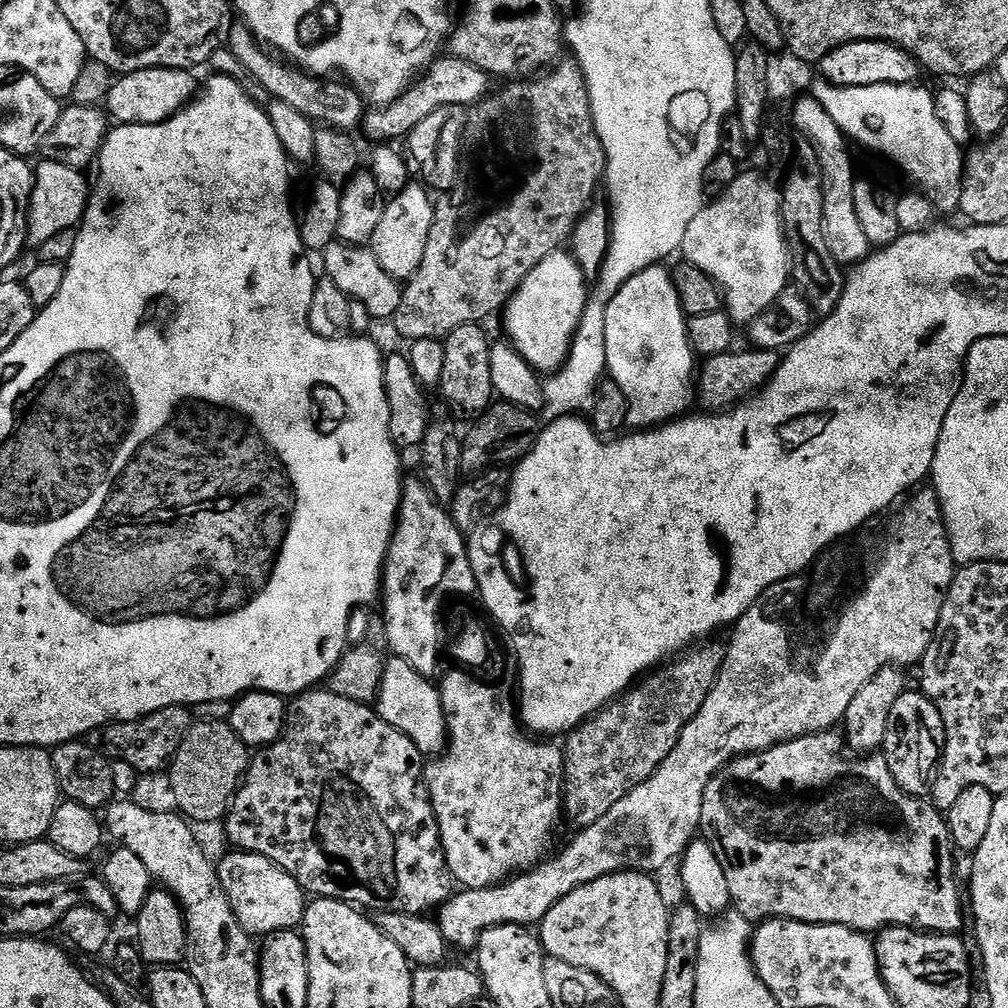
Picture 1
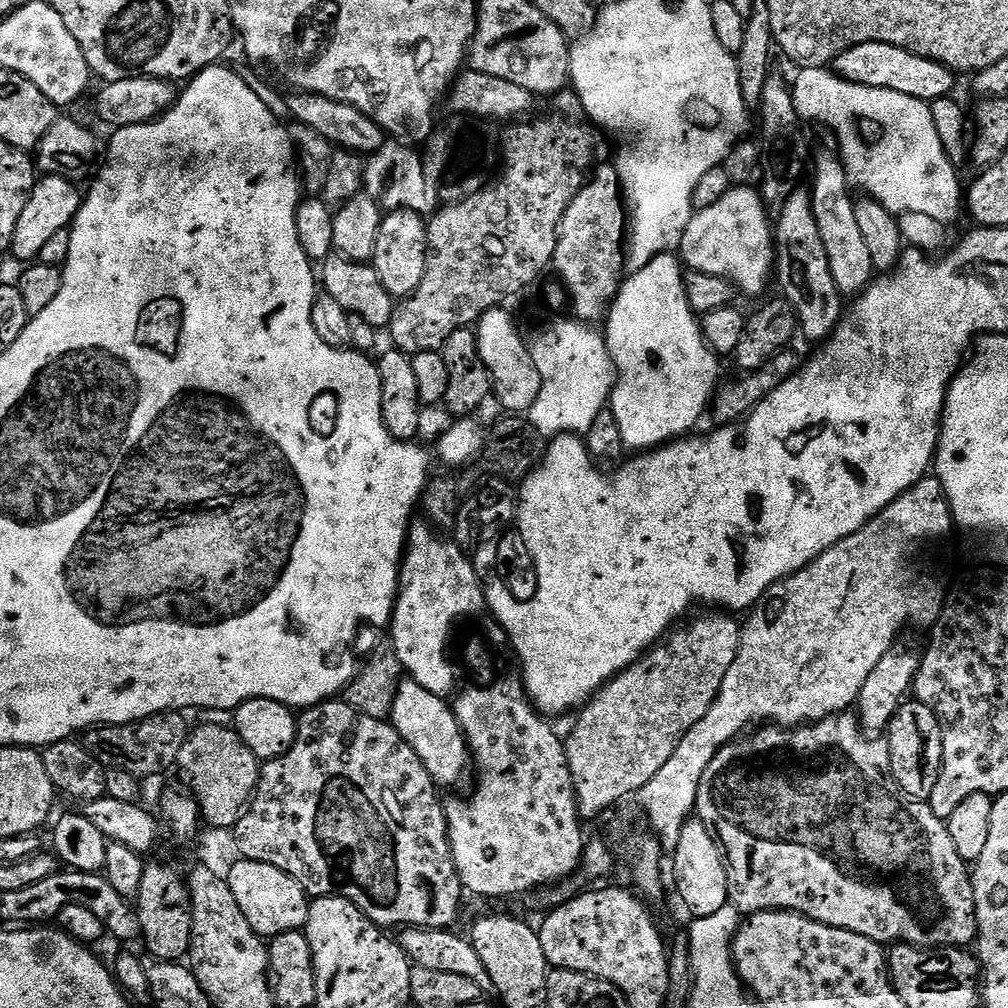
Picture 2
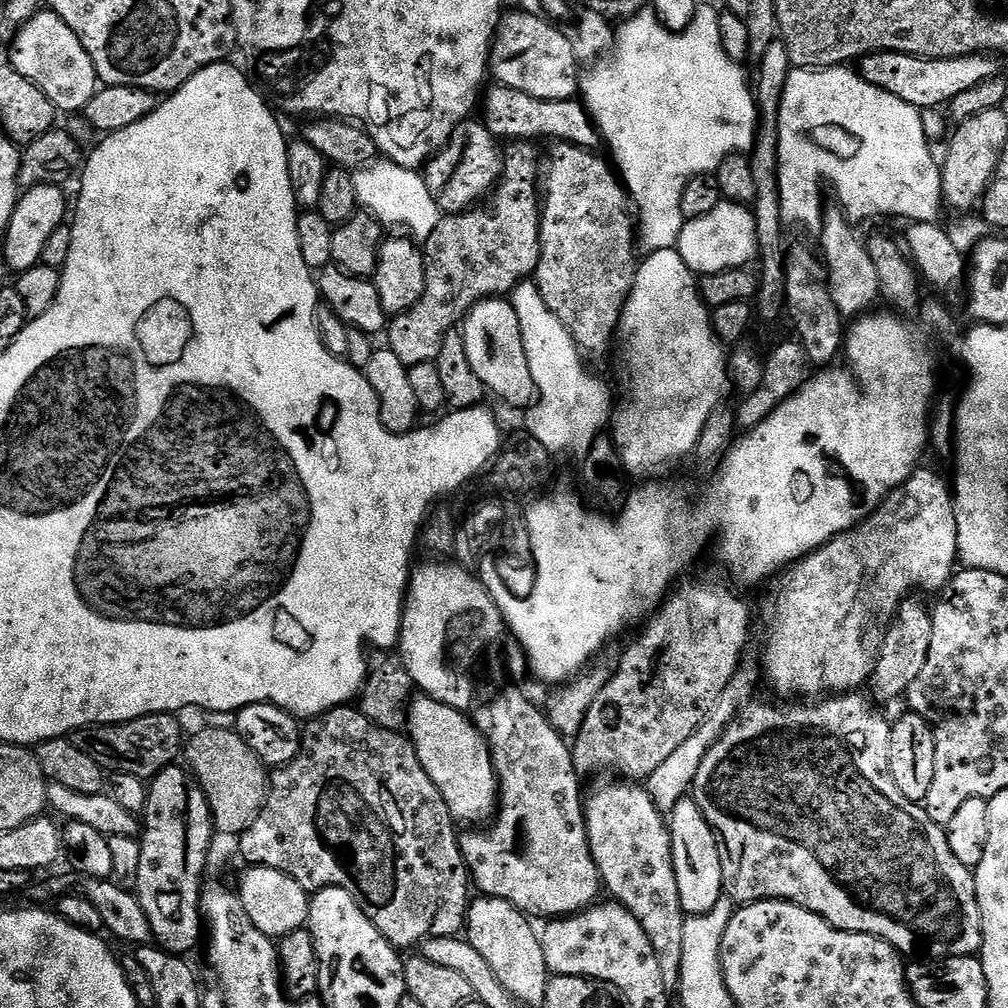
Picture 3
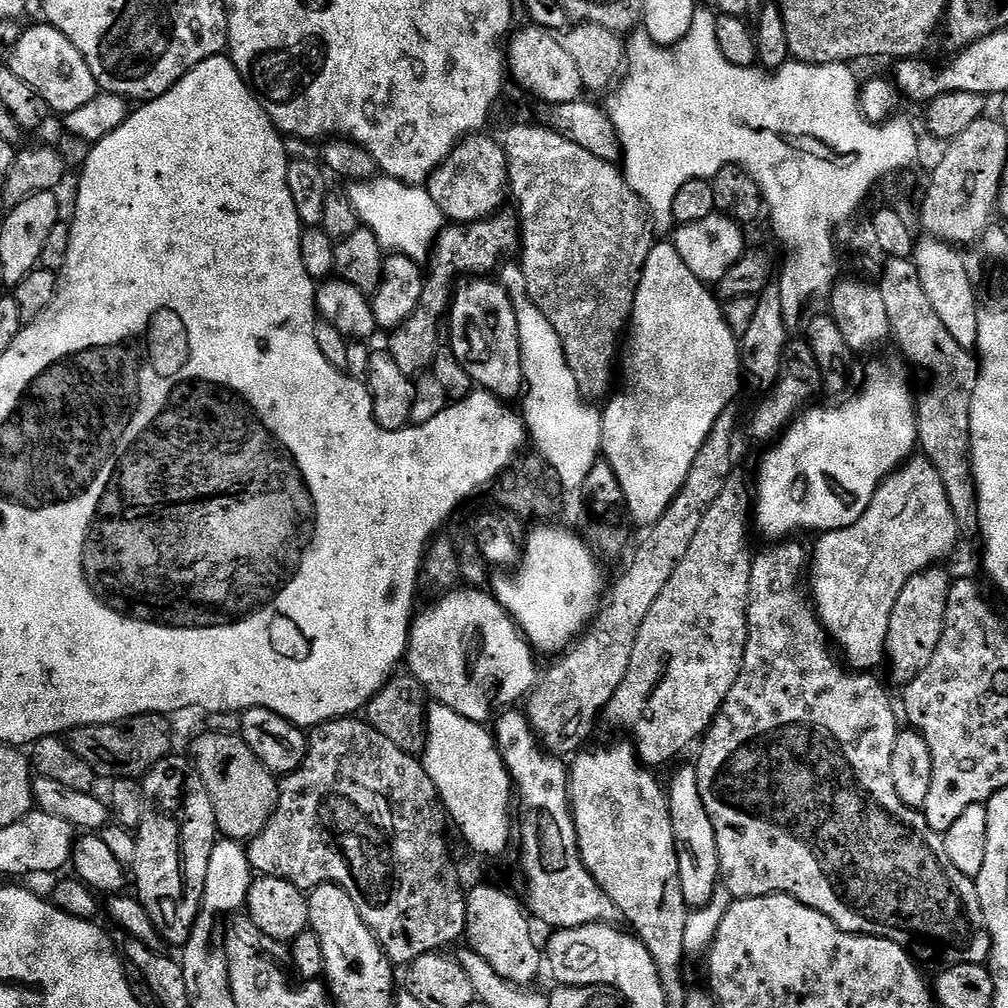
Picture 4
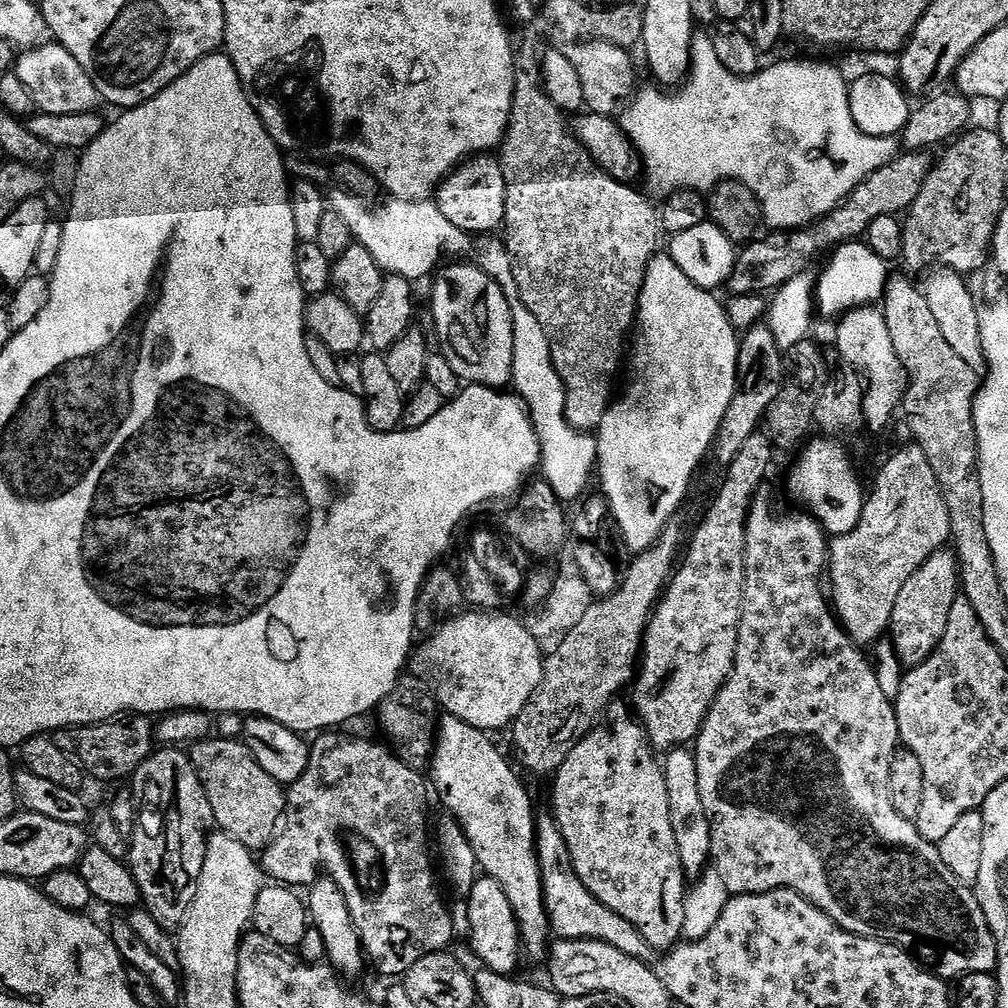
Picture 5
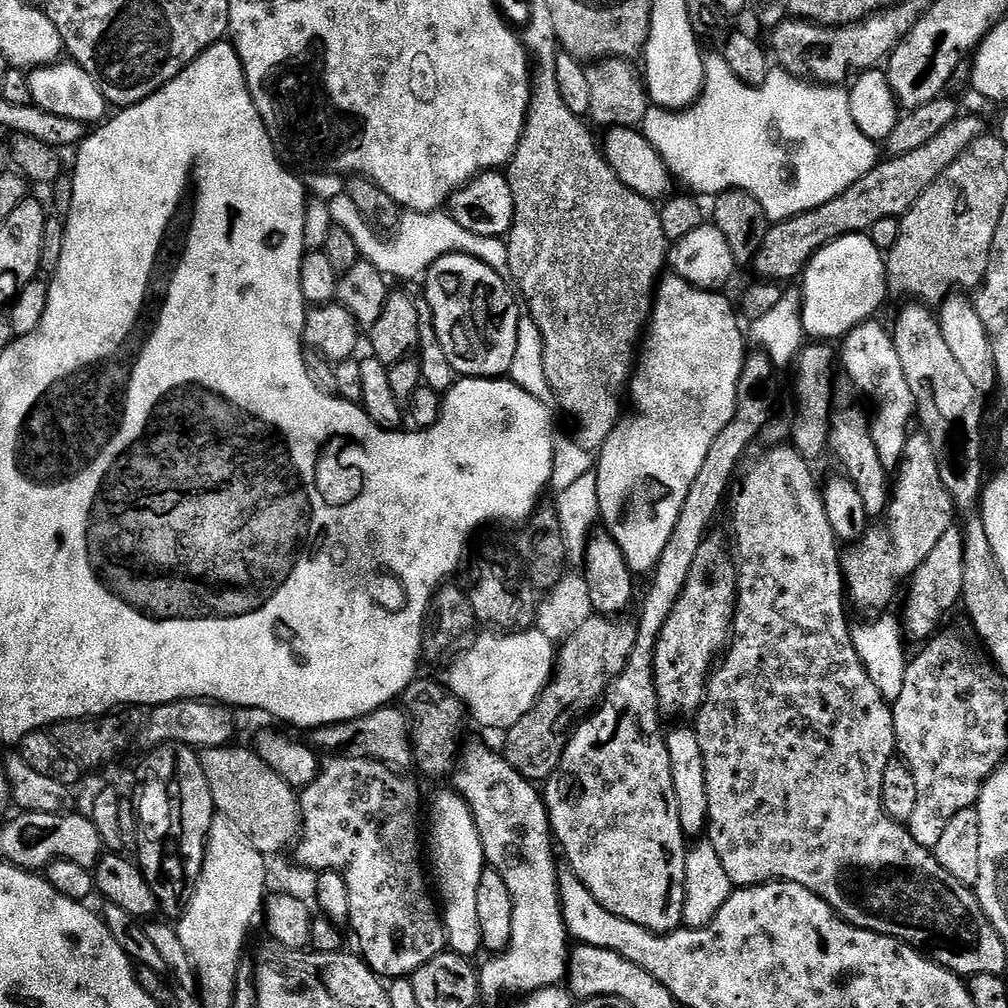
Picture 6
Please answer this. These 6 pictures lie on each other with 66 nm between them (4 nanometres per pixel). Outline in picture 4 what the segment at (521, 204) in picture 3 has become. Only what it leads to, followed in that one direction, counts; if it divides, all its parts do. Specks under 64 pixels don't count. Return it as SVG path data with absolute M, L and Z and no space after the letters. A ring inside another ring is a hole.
M508 210L473 224L445 226L440 231L426 261L424 293L418 310L414 310L414 314L410 314L402 326L391 329L389 336L392 337L386 344L387 352L392 355L402 374L416 378L431 369L432 360L442 340L442 321L449 311L458 281L461 278L484 278L495 273L505 261L515 257L521 247L520 221Z

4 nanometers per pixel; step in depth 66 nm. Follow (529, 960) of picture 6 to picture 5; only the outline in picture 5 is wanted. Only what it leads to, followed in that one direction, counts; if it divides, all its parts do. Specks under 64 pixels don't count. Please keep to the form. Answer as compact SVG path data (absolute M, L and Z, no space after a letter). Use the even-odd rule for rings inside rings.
M445 715L439 721L436 733L436 750L430 765L431 783L440 791L444 804L449 808L451 817L456 820L466 834L470 846L476 855L477 865L483 875L494 878L502 890L506 890L506 898L510 898L510 906L514 910L517 922L520 923L522 948L534 959L545 959L550 948L550 923L548 907L544 905L544 879L540 869L540 856L536 853L536 821L537 813L532 813L532 796L524 789L522 781L516 777L514 769L508 765L506 757L500 753L493 737L487 732L478 730L458 718Z

